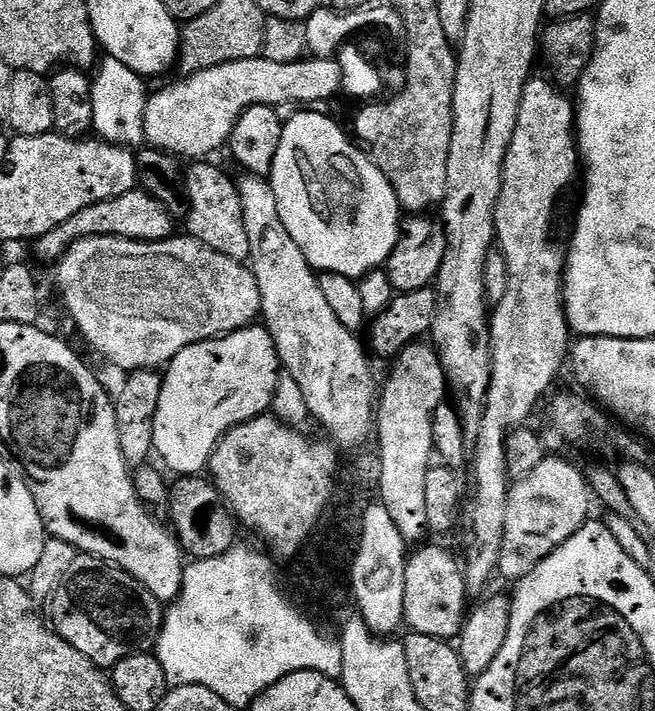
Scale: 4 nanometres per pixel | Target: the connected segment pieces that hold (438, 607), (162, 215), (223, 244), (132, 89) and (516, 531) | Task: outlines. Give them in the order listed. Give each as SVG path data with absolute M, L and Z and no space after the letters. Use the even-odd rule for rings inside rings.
M425 543L411 553L406 566L406 606L404 624L418 634L455 641L464 628L464 621L470 611L468 583L464 581L461 561L456 561L444 548Z
M133 190L126 194L118 194L118 198L110 198L106 202L94 202L86 206L86 210L78 210L70 222L62 222L50 234L42 234L32 245L32 252L44 264L55 265L79 240L91 236L117 236L123 240L141 240L143 244L157 244L170 240L174 235L173 216L148 192Z
M196 162L186 172L188 181L188 223L187 231L195 240L201 240L210 250L218 250L218 254L226 254L226 258L244 262L250 254L250 238L246 238L246 226L242 222L242 198L238 194L238 186L233 177L228 177L220 168L208 164L212 162Z
M105 55L91 77L94 98L94 122L92 132L108 144L129 150L139 150L146 144L146 118L144 111L148 105L149 89L140 88L142 78L126 62ZM100 68L100 69L99 69ZM97 71L97 72L96 72Z
M552 454L545 455L541 465L537 467L527 478L515 481L509 487L508 490L508 501L506 502L506 522L504 523L504 533L502 534L502 550L500 551L500 567L498 569L499 579L509 580L509 582L515 582L522 579L526 574L530 574L530 570L534 570L534 566L538 566L538 562L542 562L542 558L546 558L554 550L558 550L558 546L562 546L562 542L566 542L566 538L570 538L577 532L583 524L588 523L590 519L590 513L593 504L594 508L594 497L592 491L588 488L588 477L583 471L580 472L571 464L568 460L563 460L560 456L552 456Z

